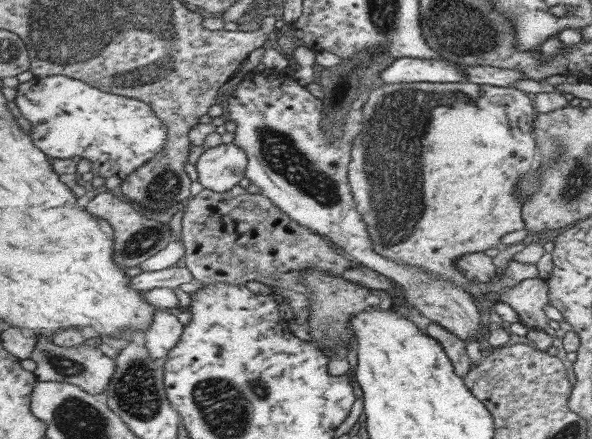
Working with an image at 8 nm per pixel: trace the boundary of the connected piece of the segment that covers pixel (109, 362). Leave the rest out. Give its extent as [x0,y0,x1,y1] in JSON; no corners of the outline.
[33,335,119,397]

